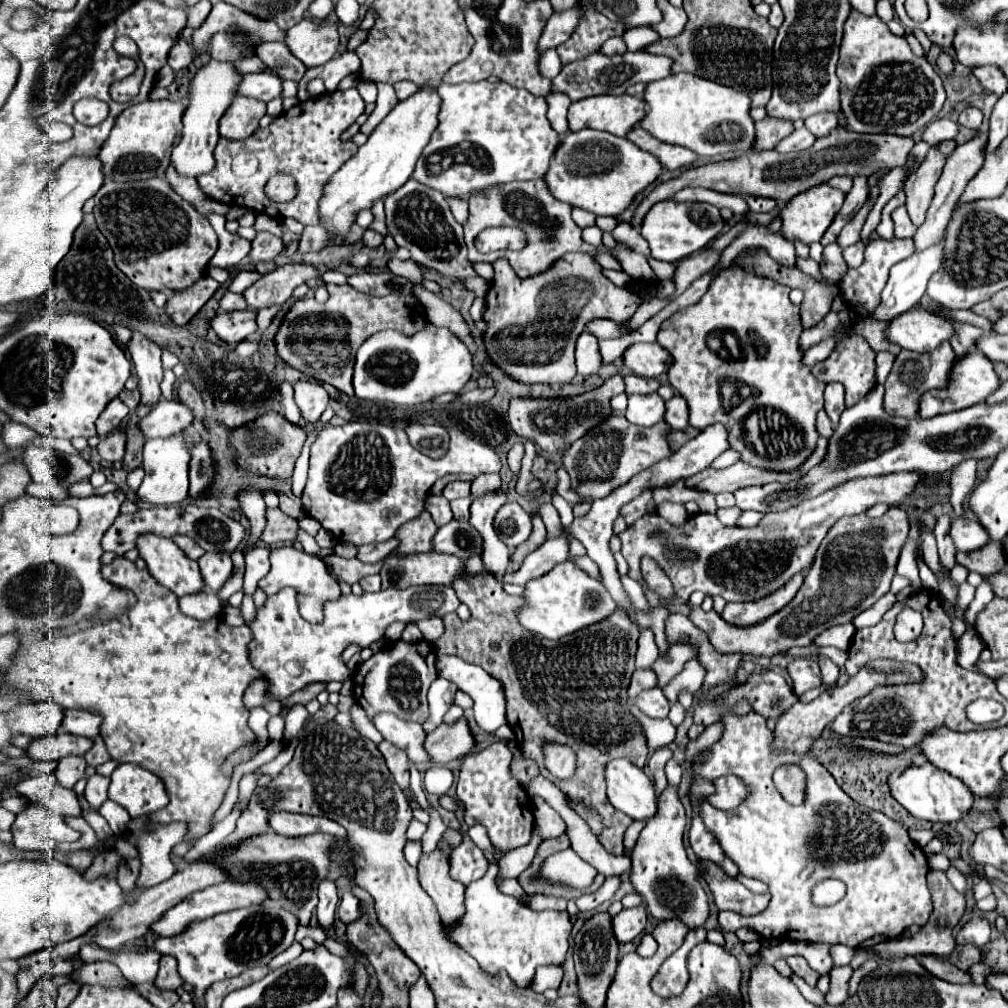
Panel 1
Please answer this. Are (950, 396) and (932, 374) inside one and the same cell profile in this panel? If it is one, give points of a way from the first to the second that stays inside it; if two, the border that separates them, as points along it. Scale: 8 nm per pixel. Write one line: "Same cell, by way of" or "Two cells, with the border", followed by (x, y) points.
Two cells, with the border (918, 416), (920, 398), (927, 391), (948, 387), (952, 366), (955, 366), (957, 359)

